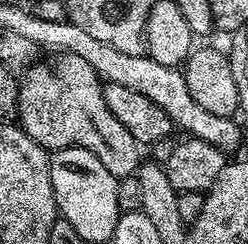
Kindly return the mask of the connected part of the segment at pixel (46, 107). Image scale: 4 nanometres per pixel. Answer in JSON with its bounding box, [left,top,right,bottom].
[17,53,144,177]

